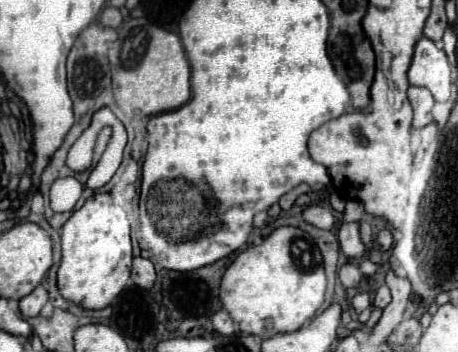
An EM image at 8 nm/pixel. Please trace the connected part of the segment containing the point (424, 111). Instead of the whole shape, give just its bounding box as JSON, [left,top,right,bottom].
[407,86,435,128]

